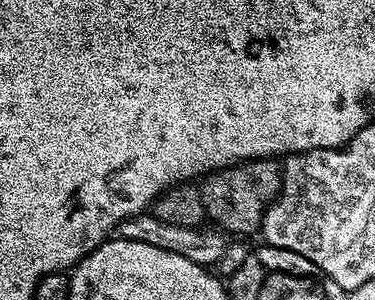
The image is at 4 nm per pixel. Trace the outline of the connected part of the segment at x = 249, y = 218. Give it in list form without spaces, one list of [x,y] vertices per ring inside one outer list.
[[[251,158],[248,162],[226,166],[223,170],[216,170],[212,174],[205,175],[201,179],[200,185],[202,187],[202,195],[204,196],[206,217],[215,227],[221,228],[230,236],[233,236],[233,234],[257,235],[262,225],[262,217],[266,215],[267,208],[278,197],[282,187],[282,171],[275,159]]]

